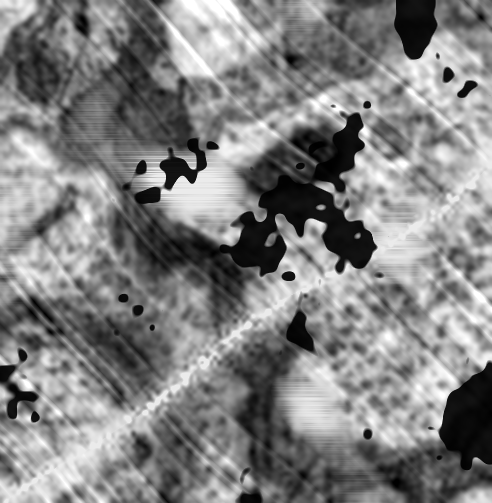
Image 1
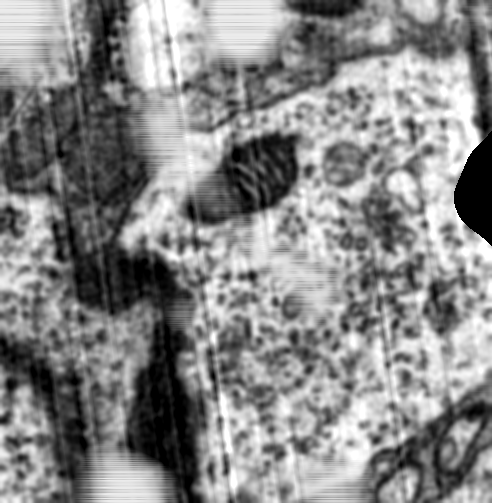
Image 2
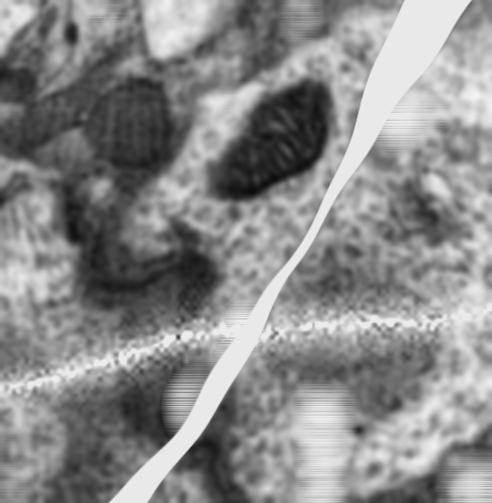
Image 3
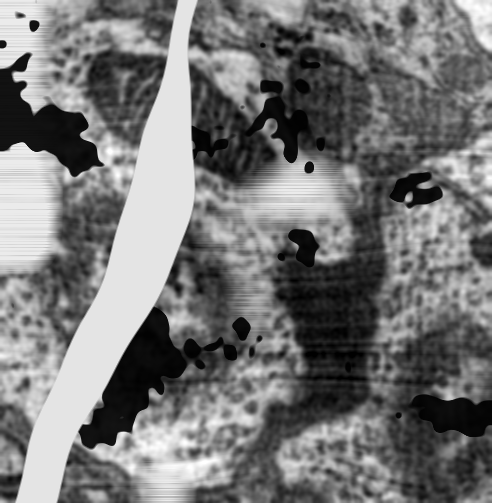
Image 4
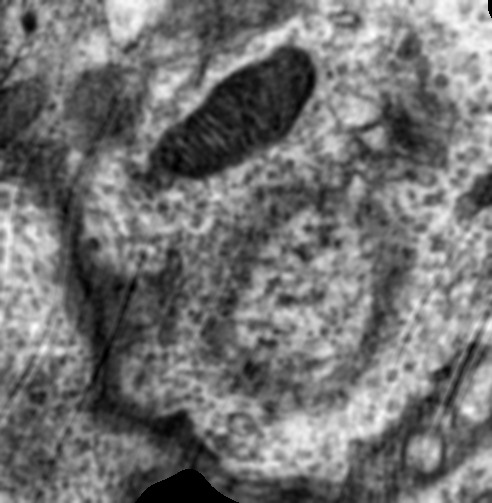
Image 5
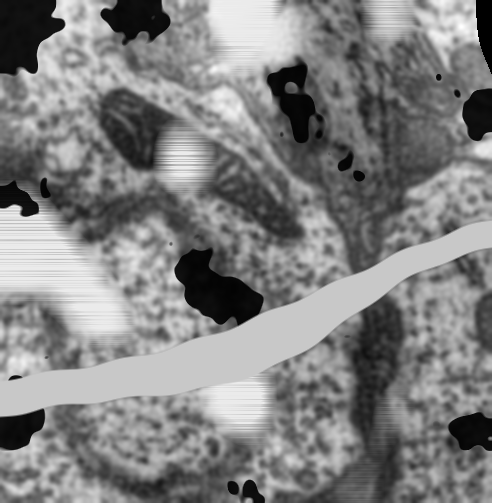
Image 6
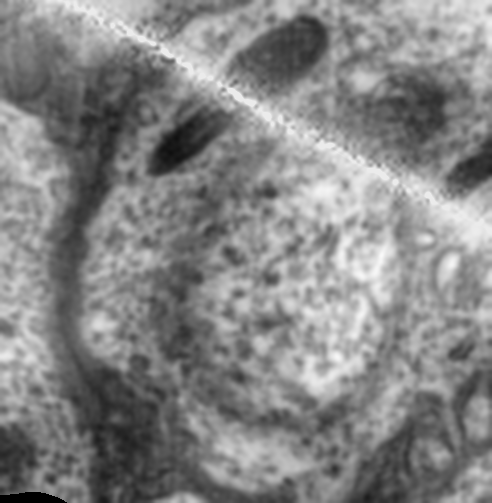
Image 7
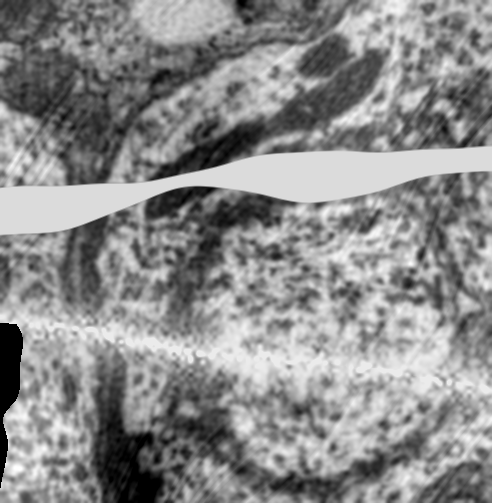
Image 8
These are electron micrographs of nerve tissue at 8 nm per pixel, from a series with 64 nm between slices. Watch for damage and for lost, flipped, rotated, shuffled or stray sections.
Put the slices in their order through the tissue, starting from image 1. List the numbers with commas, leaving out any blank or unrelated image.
1, 2, 3, 4, 5, 6, 7, 8

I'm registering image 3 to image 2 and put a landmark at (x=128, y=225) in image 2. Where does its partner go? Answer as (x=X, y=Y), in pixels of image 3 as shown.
(x=157, y=201)

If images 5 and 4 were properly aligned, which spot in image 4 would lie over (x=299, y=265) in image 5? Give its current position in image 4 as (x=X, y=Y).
(x=178, y=274)

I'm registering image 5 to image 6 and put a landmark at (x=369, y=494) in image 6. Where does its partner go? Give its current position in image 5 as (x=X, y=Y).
(x=103, y=431)

